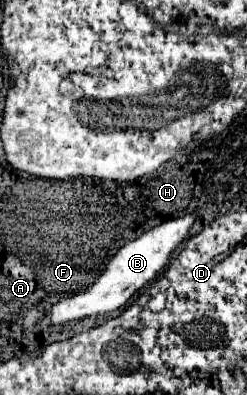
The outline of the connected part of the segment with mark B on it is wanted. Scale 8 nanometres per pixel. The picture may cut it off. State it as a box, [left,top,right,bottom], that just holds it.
[50,215,198,325]

